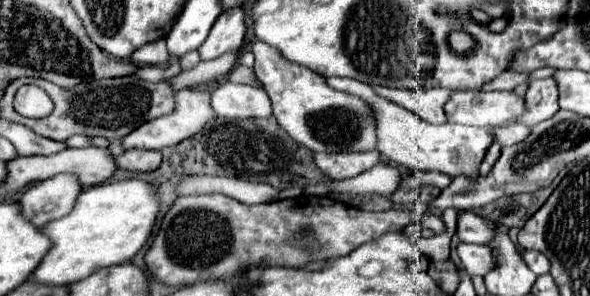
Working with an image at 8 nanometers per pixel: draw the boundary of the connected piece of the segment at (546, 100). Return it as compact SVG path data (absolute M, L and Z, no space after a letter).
M535 79L529 83L525 93L527 111L523 117L515 119L517 123L525 123L533 127L539 121L551 119L559 111L559 89L555 87L555 79Z

